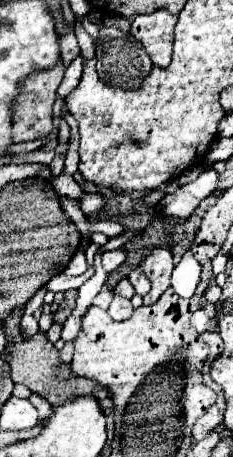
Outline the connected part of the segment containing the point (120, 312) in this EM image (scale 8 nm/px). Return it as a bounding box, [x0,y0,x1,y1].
[108,296,134,322]

